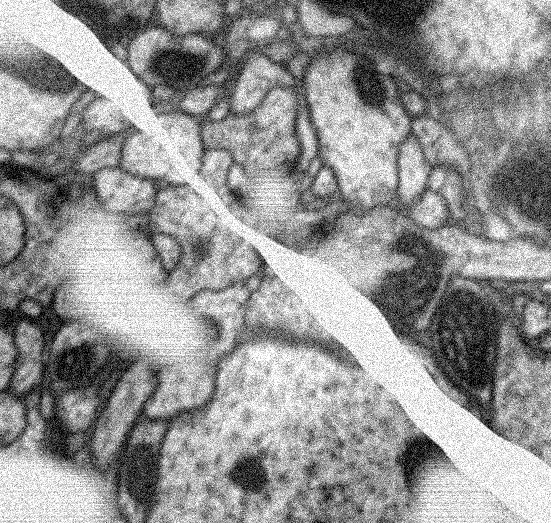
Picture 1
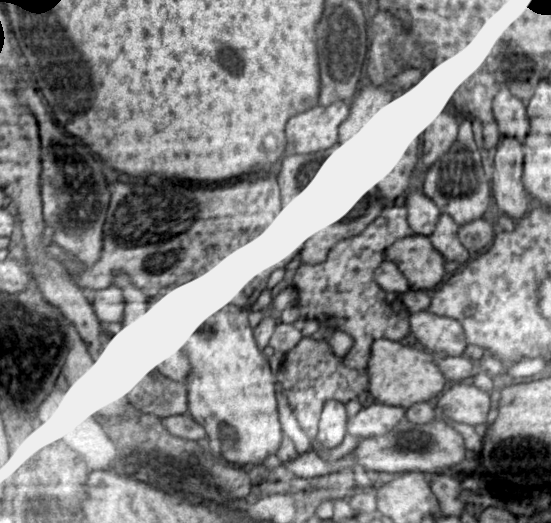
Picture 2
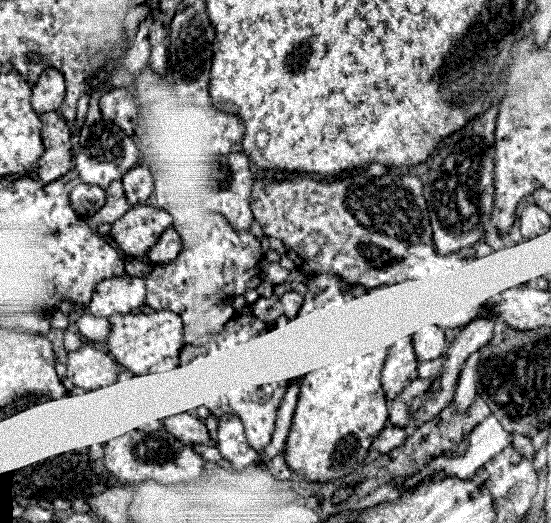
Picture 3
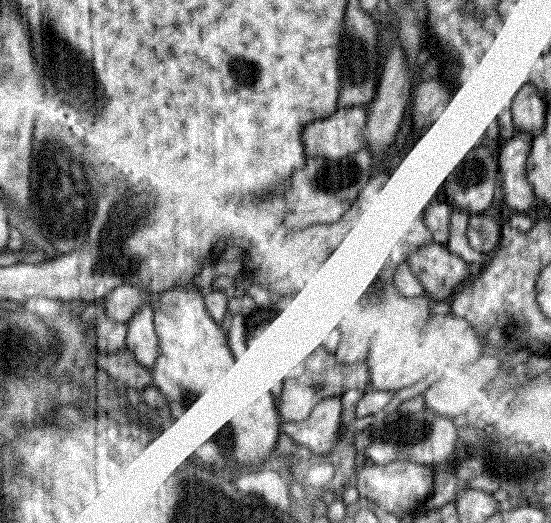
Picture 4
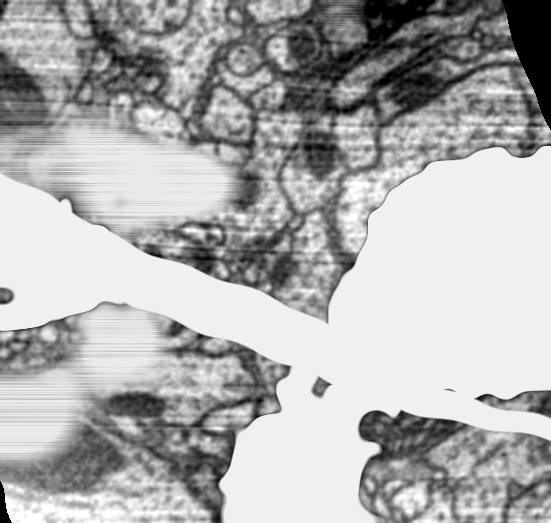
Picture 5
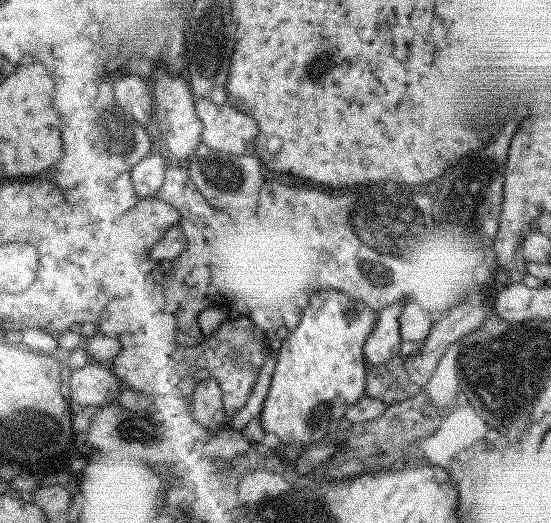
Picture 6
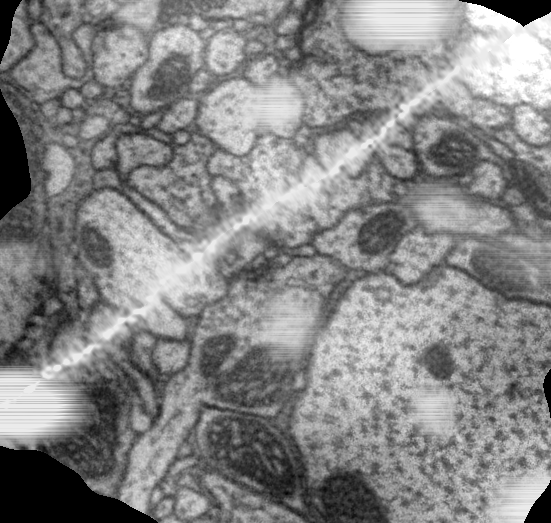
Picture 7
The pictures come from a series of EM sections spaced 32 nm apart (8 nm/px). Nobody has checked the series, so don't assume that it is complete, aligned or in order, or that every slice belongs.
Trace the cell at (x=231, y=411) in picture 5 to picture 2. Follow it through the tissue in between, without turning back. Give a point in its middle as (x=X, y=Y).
(x=171, y=363)

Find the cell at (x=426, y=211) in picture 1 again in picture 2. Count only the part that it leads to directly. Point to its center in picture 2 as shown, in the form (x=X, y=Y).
(x=108, y=305)

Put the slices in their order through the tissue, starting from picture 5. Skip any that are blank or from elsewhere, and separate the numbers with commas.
5, 4, 1, 7, 3, 6, 2

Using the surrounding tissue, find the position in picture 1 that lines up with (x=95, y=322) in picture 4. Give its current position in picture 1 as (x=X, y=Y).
(x=456, y=202)

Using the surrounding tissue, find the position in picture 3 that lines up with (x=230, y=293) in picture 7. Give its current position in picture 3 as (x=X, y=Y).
(x=325, y=271)

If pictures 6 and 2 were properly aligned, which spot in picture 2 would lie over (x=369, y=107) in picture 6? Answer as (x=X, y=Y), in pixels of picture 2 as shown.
(x=180, y=99)

